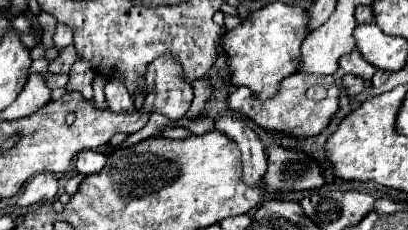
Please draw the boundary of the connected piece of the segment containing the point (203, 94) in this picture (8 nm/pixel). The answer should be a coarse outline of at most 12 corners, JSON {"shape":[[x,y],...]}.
{"shape":[[206,77],[194,83],[194,99],[186,117],[200,117],[212,97]]}

